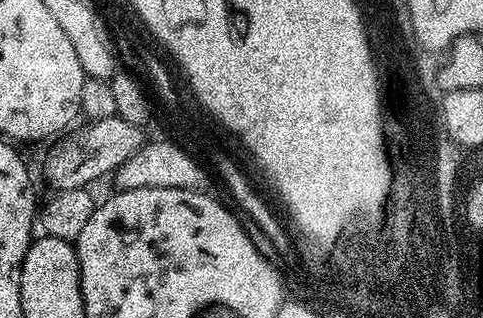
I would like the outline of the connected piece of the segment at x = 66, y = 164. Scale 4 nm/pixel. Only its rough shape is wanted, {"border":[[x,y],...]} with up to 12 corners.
{"border":[[118,115],[72,130],[52,149],[56,192],[110,176],[145,142]]}

